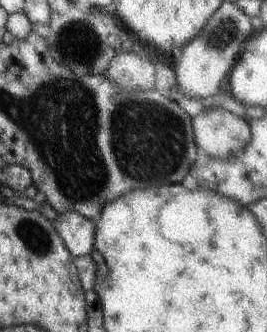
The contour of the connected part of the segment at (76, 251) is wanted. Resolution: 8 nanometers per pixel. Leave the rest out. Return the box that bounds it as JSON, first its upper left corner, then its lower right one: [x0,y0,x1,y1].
[52,212,95,258]

